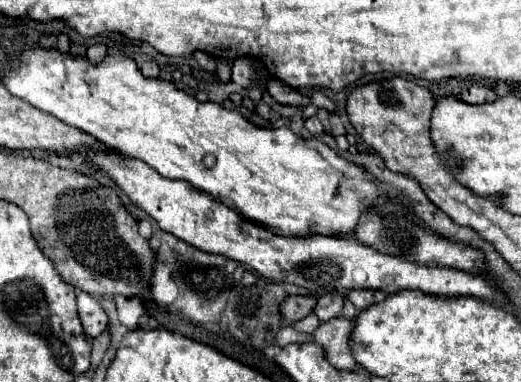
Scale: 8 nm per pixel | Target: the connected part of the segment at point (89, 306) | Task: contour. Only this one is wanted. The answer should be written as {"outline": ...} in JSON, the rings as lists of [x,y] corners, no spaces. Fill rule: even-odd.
{"outline":[[[77,292],[77,308],[79,308],[79,320],[83,324],[83,330],[87,336],[99,336],[109,320],[105,310],[101,308],[101,304],[87,292]]]}

